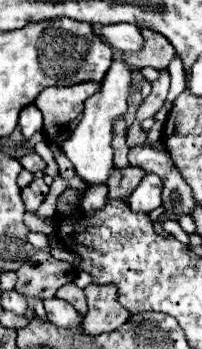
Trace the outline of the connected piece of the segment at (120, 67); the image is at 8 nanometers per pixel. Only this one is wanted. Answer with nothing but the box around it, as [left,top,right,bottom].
[62,61,132,185]

